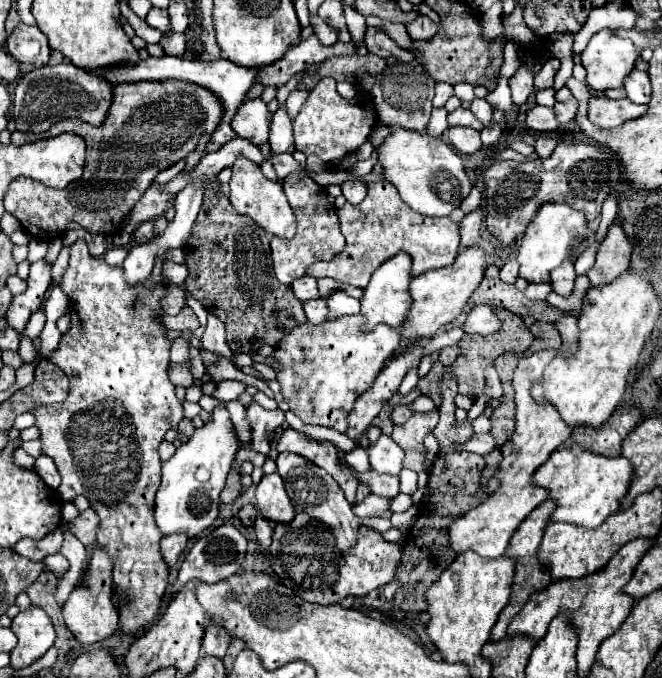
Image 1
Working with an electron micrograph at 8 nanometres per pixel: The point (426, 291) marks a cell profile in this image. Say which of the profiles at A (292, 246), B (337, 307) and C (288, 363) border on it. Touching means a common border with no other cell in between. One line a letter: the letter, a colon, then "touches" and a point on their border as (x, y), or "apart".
A: apart
B: apart
C: touches (399, 343)

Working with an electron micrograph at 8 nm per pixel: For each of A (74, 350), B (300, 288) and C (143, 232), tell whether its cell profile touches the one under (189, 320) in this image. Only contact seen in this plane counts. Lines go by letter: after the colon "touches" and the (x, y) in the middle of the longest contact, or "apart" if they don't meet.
A: touches (163, 323)
B: apart
C: apart

